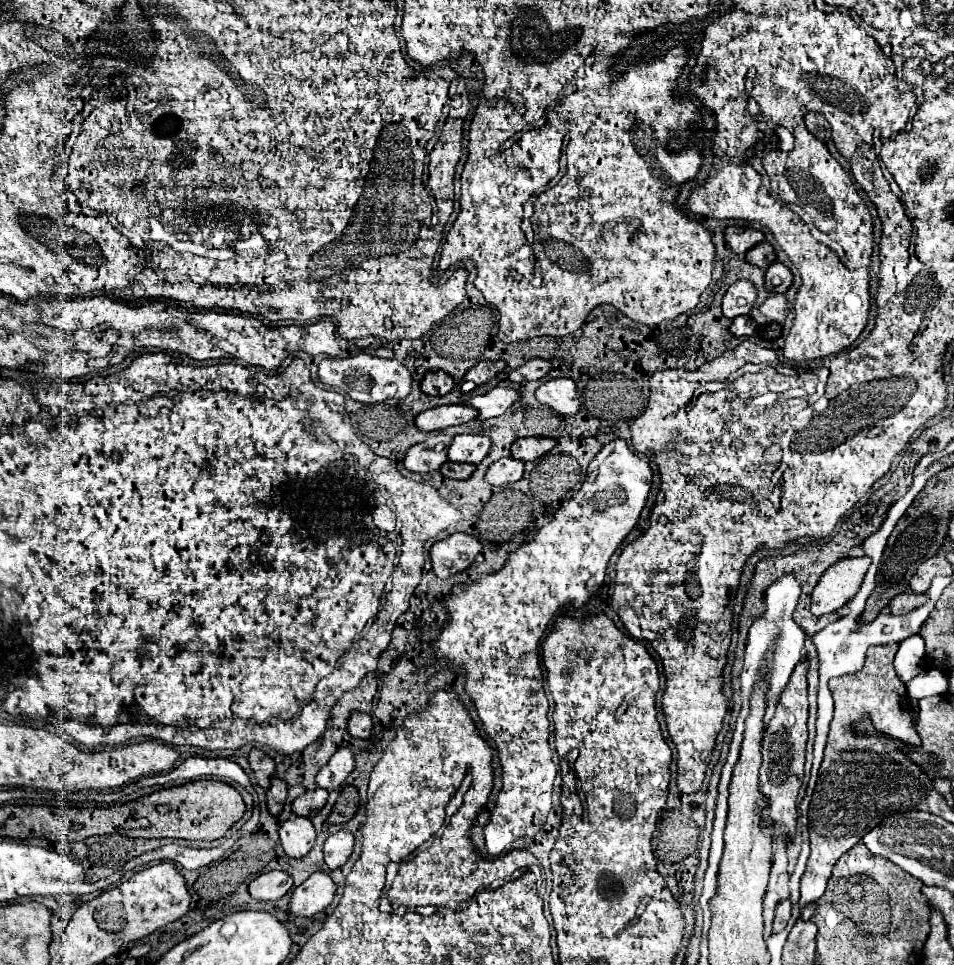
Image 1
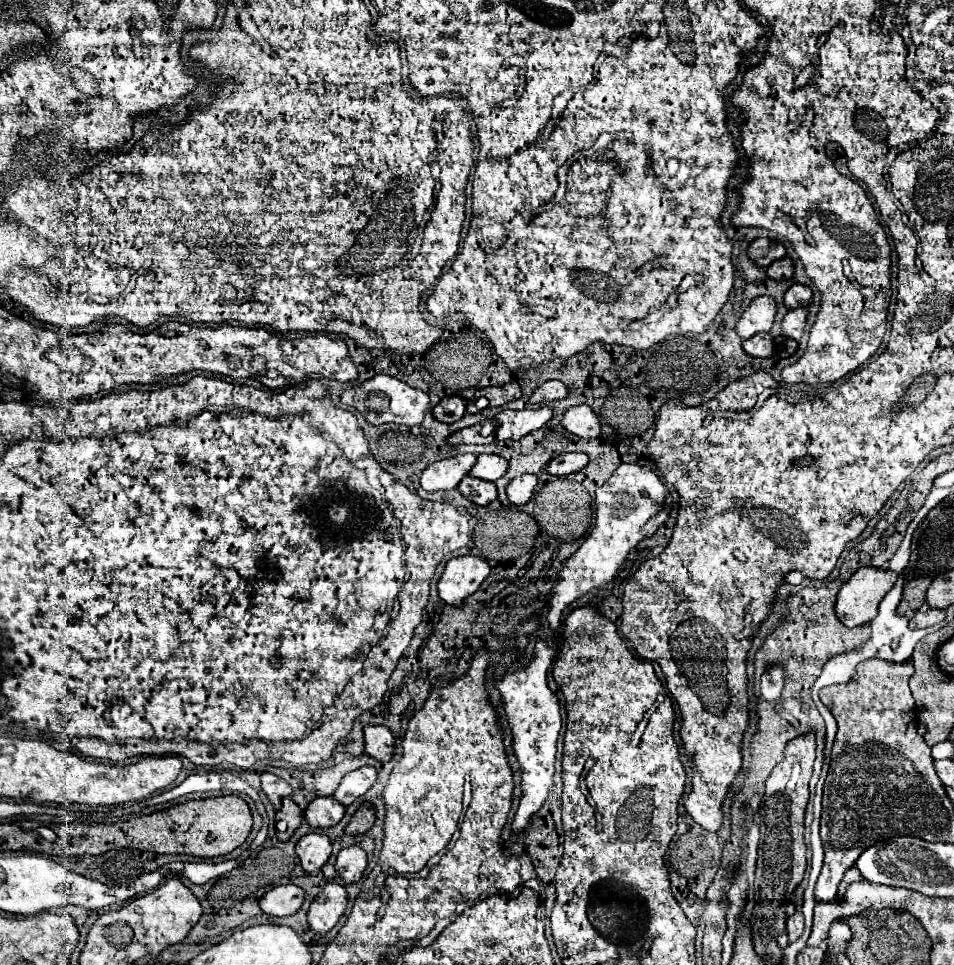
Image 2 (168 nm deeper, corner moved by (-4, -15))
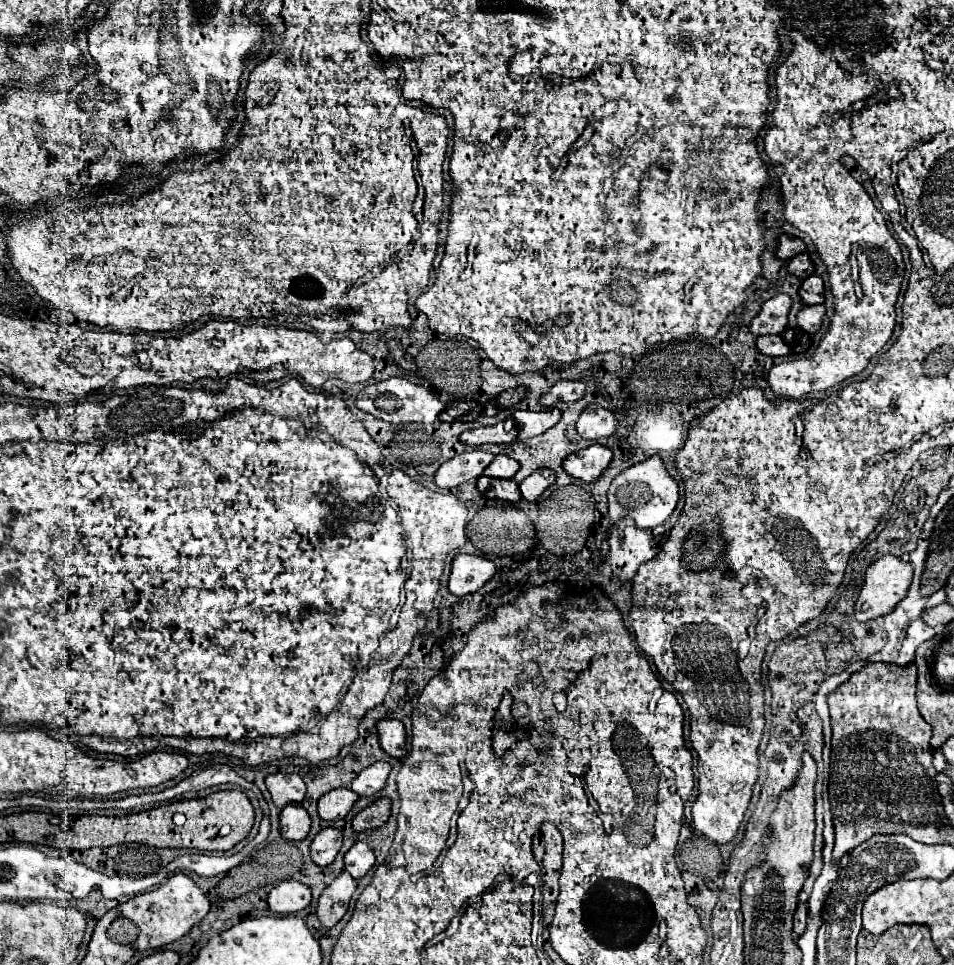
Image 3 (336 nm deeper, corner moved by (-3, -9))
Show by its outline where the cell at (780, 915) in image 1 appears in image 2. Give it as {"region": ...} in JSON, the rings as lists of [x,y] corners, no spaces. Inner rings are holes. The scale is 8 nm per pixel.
{"region":[[[795,913],[787,919],[787,935],[789,935],[789,941],[795,941],[799,939],[803,933],[803,915],[801,913]]]}

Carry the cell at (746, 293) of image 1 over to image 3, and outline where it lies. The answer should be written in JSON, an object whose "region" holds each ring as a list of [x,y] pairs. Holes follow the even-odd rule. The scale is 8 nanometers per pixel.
{"region":[[[776,295],[770,301],[766,301],[760,309],[760,313],[754,317],[750,331],[758,335],[778,335],[788,325],[788,313],[792,307],[792,299],[788,295]]]}

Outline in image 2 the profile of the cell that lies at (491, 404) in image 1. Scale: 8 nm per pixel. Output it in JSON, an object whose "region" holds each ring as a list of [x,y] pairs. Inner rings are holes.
{"region":[[[537,407],[537,409],[521,409],[521,411],[499,411],[495,419],[499,421],[497,439],[521,439],[523,435],[547,425],[547,421],[553,417],[549,407]]]}

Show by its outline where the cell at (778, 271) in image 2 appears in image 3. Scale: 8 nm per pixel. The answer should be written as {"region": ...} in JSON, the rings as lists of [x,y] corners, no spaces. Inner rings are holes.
{"region":[[[800,253],[800,255],[796,255],[792,261],[788,261],[788,269],[790,269],[790,273],[794,273],[796,277],[806,279],[806,277],[810,277],[810,275],[814,273],[814,263],[810,261],[808,253]]]}

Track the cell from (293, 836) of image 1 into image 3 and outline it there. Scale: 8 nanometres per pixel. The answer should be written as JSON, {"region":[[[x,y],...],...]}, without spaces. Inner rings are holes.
{"region":[[[326,827],[314,837],[314,841],[310,845],[310,853],[312,853],[312,859],[316,865],[326,867],[334,861],[340,847],[342,847],[342,831],[334,829],[334,827]]]}

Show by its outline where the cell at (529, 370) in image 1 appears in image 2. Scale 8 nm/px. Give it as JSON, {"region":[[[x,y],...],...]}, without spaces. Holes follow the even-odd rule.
{"region":[[[545,381],[543,385],[539,385],[533,395],[529,397],[529,403],[535,403],[535,405],[547,405],[555,399],[563,399],[567,397],[567,387],[565,383],[561,381]]]}

